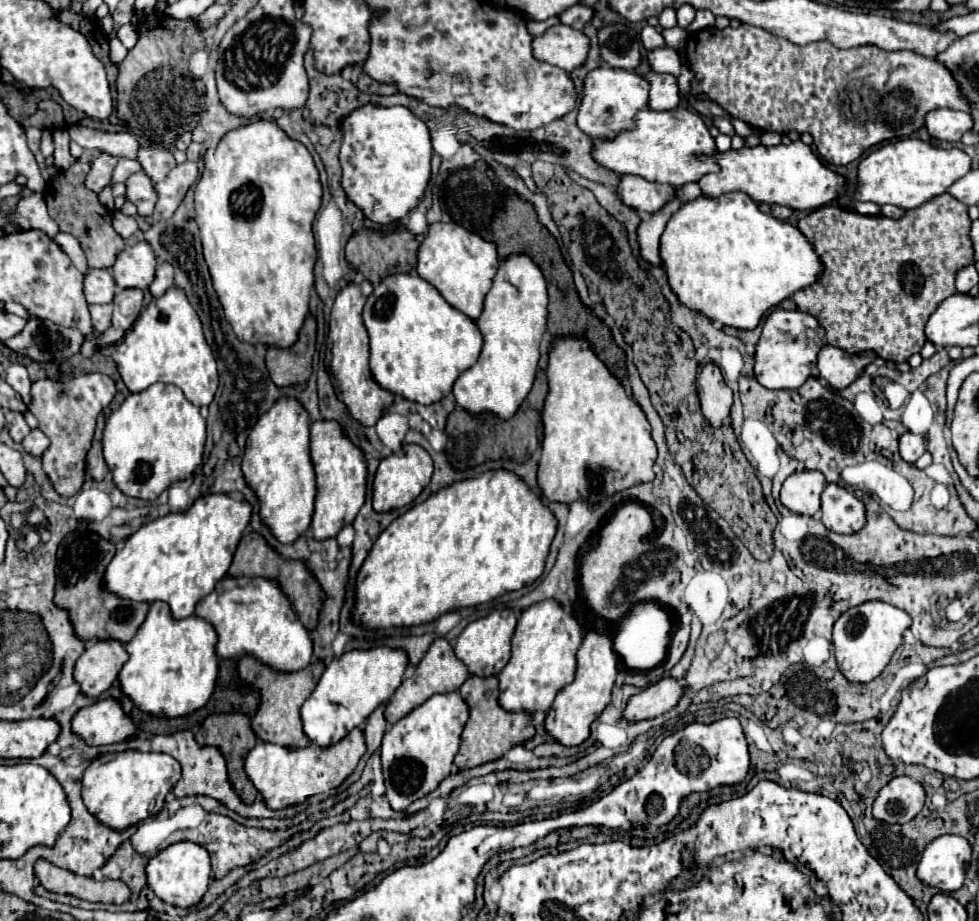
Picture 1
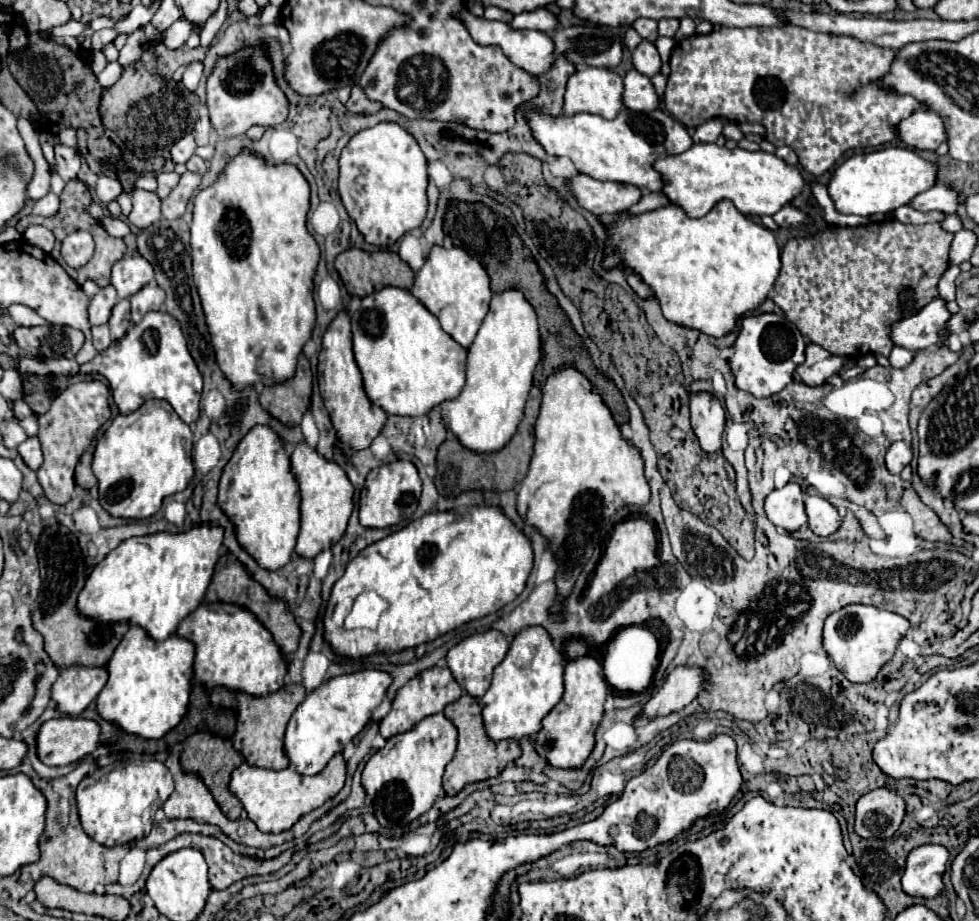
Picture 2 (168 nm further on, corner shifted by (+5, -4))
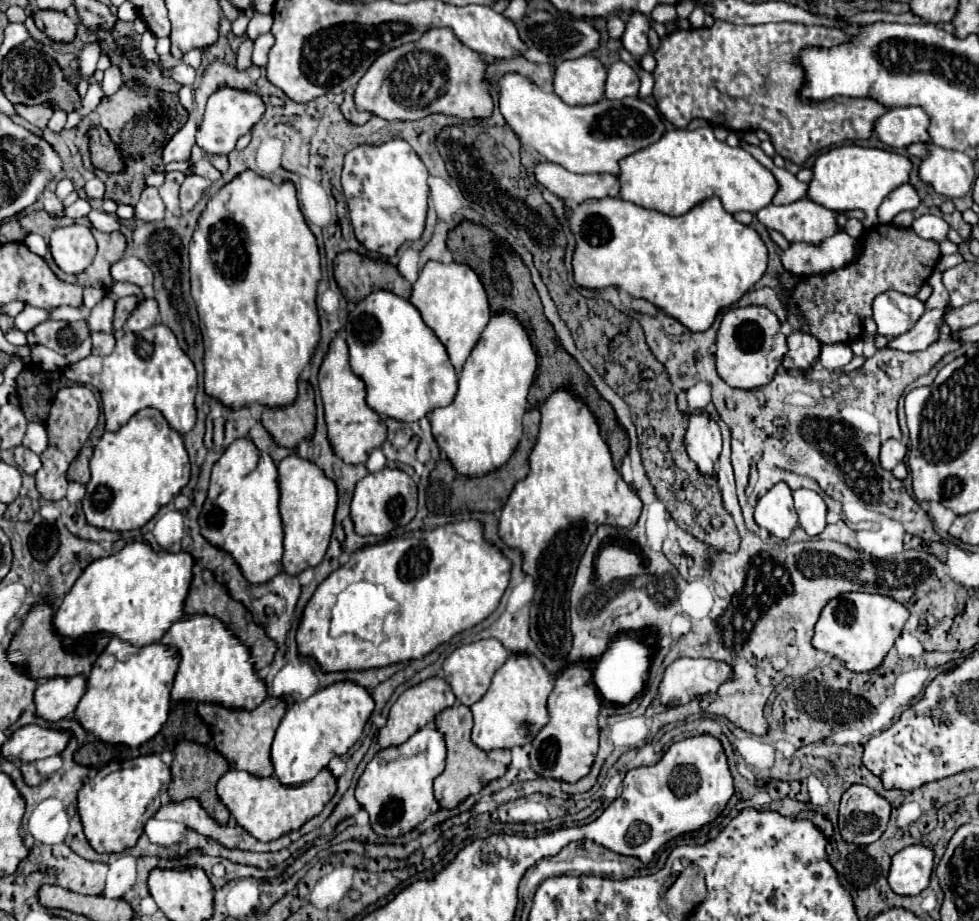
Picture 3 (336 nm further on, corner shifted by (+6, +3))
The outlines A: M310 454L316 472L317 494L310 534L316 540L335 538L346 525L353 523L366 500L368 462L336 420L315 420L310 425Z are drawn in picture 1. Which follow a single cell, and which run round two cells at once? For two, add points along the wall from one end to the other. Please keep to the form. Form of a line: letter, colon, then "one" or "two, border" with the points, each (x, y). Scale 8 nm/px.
A: one

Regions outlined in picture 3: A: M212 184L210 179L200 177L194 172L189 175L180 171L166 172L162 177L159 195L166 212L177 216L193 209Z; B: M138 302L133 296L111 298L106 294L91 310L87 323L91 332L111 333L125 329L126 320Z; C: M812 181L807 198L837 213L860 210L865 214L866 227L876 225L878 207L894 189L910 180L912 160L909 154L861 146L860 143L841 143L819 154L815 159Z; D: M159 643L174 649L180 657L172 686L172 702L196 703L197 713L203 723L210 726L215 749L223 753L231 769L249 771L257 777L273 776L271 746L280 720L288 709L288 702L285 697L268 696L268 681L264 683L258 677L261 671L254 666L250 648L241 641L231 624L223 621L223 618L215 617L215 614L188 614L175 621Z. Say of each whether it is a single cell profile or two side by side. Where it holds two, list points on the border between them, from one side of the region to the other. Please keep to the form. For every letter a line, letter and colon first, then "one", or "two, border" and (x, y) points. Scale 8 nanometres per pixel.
A: two, border (185, 175), (178, 190), (178, 206), (182, 212)
B: two, border (115, 299), (112, 317), (113, 330)
C: one
D: two, border (269, 696), (250, 709), (224, 705), (217, 701), (198, 701), (196, 703)

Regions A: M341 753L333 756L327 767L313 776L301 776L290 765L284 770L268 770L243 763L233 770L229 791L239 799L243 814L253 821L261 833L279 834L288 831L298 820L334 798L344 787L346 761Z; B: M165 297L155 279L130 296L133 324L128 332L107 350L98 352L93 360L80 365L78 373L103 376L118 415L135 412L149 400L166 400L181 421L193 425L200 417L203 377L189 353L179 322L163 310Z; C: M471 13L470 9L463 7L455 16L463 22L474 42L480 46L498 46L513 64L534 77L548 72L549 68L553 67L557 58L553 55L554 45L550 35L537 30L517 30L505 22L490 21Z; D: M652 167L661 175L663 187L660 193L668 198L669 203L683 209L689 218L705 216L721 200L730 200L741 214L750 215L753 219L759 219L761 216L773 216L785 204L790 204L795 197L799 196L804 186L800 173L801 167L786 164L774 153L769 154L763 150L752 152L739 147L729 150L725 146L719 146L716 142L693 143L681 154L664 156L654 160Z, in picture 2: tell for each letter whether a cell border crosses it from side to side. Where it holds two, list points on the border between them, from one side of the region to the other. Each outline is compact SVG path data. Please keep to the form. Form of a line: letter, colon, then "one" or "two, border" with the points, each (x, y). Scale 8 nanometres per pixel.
A: one
B: two, border (162, 310), (149, 311), (137, 323), (133, 324)
C: one
D: one

